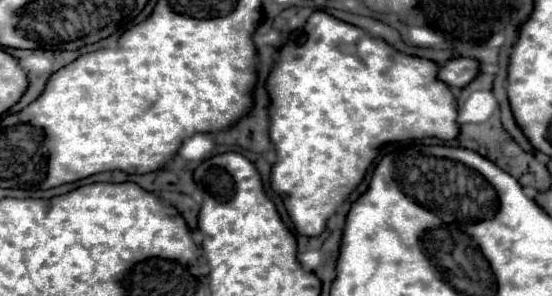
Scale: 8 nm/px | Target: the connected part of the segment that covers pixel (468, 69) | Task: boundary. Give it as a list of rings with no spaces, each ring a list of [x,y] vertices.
[[[452,58],[444,66],[440,66],[438,78],[446,82],[450,88],[464,88],[480,74],[478,60],[472,58]]]

